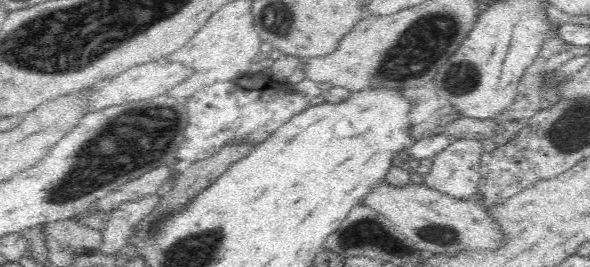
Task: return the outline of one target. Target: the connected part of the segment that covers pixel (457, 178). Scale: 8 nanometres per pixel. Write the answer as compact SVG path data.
M477 138L452 140L449 147L429 162L430 172L423 177L425 185L450 197L472 199L479 191L483 153Z

